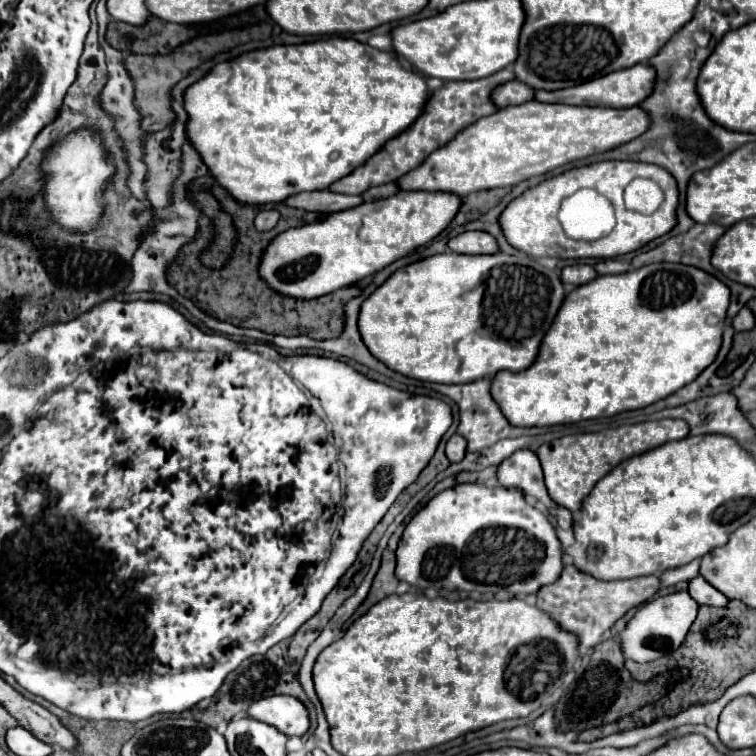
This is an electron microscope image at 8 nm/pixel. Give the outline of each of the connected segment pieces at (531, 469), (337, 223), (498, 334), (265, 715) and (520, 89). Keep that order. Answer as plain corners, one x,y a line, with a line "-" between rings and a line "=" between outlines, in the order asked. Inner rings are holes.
517,450
517,454
513,454
505,462
501,462
501,466
497,468
497,478
503,488
521,490
525,496
533,496
539,502
543,502
547,506
549,514
553,514
557,518
557,524
561,528
573,526
573,518
571,518
573,514
567,508
557,506
549,498
545,482
543,482
543,470
541,470
541,464
539,464
539,458
535,452
=
393,194
385,200
363,202
327,216
321,222
277,234
259,260
259,278
275,292
311,300
351,286
415,248
433,240
447,228
459,210
459,196
453,194
=
443,252
391,274
361,304
359,334
377,360
407,378
439,384
465,384
477,378
493,378
499,370
519,372
529,368
563,298
565,290
559,274
529,256
509,256
503,252
467,256
-
465,362
467,374
461,374
=
273,696
253,702
247,716
259,722
267,722
287,736
303,736
309,728
305,706
291,696
=
511,80
511,82
497,86
491,94
491,100
497,108
505,108
505,106
511,106
511,104
523,104
527,100
533,100
533,94
535,94
533,88
525,86
523,82

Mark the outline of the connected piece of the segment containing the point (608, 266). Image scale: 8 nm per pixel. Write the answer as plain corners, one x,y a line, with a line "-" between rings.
599,260
595,264
597,274
623,274
631,270
631,264
625,260

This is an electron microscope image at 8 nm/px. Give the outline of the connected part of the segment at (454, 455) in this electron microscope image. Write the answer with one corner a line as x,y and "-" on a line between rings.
453,434
453,436
449,438
449,442
447,442
445,452
447,452
449,462
461,462
461,458
463,458
465,452
467,452
467,440
465,440
463,436
459,436
459,434

